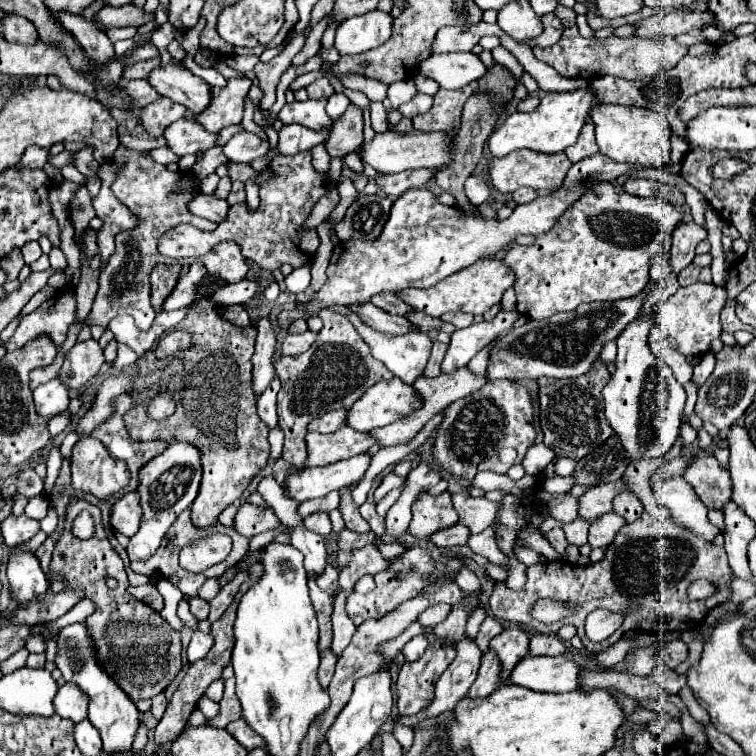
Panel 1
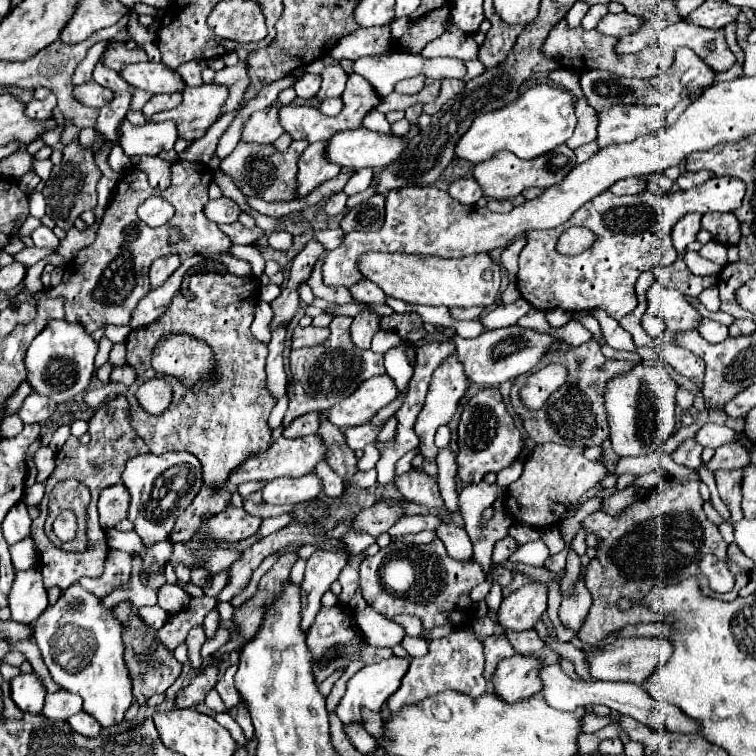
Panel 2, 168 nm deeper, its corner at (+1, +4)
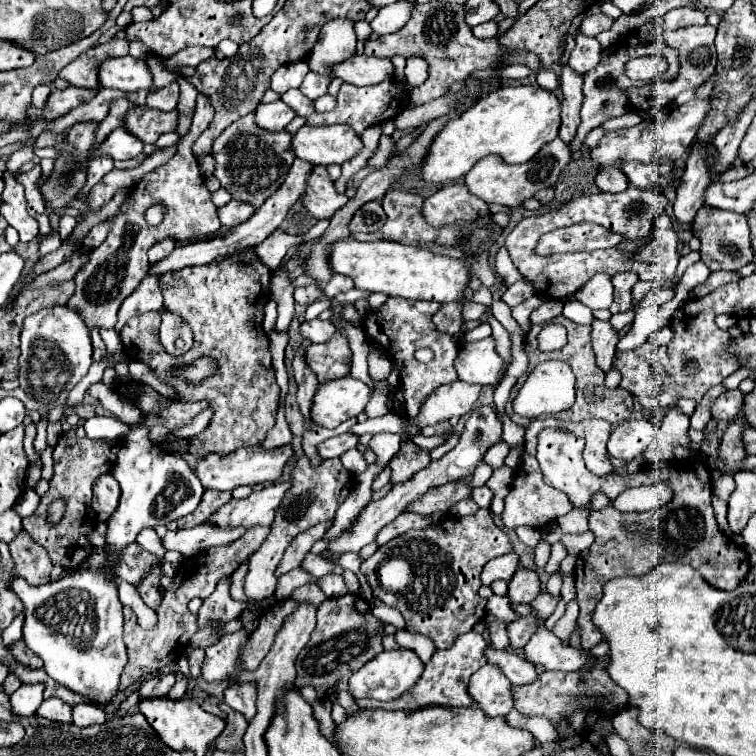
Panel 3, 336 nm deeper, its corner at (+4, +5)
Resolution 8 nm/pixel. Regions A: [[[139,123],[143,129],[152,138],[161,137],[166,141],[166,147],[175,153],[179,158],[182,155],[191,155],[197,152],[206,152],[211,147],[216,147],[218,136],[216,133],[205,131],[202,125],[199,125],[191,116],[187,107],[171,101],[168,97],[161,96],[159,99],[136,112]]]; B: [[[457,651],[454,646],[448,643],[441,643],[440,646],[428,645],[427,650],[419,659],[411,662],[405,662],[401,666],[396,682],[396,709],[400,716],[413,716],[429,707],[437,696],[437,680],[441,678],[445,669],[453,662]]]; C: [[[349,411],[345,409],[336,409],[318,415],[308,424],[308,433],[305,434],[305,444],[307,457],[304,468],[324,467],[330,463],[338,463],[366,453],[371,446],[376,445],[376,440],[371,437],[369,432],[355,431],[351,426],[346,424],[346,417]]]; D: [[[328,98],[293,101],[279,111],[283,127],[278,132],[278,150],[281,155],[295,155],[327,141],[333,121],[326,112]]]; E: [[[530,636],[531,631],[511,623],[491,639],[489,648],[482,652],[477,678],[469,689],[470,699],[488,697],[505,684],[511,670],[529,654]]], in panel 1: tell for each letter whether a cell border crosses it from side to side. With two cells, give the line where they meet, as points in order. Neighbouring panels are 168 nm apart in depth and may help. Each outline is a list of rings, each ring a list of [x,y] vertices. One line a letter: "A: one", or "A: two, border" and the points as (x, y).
A: two, border (189, 116), (175, 120), (162, 135)
B: one
C: two, border (345, 424), (342, 424), (332, 432), (324, 433), (313, 430), (308, 432)
D: two, border (283, 125), (297, 122), (312, 129), (331, 126)
E: two, border (489, 648), (498, 658), (501, 665), (501, 678), (504, 681)

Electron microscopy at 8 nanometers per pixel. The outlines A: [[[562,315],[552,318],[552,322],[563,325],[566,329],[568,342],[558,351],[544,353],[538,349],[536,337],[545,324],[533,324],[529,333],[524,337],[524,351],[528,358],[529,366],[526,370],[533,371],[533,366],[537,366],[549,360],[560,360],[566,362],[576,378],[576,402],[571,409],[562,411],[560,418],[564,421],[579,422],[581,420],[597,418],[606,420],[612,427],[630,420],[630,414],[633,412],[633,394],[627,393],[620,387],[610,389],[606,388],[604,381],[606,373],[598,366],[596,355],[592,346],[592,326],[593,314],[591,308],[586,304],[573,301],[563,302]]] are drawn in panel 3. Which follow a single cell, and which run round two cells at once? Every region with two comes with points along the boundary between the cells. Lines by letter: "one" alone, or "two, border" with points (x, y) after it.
A: two, border (562, 316), (577, 323), (590, 325)

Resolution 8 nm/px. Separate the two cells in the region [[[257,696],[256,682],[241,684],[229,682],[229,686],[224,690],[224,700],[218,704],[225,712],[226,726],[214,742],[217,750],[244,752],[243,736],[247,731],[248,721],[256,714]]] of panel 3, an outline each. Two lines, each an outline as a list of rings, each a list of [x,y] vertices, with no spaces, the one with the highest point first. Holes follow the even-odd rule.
[[[250,681],[241,684],[229,682],[229,686],[224,690],[223,702],[250,721],[256,714],[257,696],[258,687],[256,682]]]
[[[221,702],[219,708],[225,712],[225,729],[219,734],[214,745],[217,750],[228,752],[244,752],[243,736],[248,728],[248,720],[237,710]]]

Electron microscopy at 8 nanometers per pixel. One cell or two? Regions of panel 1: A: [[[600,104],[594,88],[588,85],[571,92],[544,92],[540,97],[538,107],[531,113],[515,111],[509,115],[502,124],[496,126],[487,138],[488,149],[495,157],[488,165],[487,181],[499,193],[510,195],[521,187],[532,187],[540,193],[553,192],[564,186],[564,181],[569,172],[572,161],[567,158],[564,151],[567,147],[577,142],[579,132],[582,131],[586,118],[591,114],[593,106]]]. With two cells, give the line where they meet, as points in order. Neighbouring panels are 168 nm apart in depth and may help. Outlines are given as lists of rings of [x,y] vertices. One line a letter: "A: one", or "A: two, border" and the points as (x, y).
A: two, border (563, 152), (546, 153), (520, 148), (512, 150), (505, 156), (495, 158)

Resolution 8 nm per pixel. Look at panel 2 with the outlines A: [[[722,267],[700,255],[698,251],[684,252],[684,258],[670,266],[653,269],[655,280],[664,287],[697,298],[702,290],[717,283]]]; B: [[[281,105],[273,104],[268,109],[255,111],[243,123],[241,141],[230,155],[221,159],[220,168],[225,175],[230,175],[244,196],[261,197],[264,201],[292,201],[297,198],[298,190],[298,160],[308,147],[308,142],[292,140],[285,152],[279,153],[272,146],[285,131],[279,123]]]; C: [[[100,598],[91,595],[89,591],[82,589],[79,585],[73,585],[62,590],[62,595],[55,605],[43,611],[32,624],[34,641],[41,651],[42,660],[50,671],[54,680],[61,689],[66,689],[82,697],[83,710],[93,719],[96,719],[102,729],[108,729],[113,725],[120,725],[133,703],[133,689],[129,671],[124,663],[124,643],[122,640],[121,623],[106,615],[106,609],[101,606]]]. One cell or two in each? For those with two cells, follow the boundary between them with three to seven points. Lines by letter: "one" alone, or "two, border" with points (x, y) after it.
A: two, border (683, 259), (691, 272), (699, 275), (715, 275), (717, 277)
B: two, border (241, 141), (259, 145), (271, 144)
C: one

